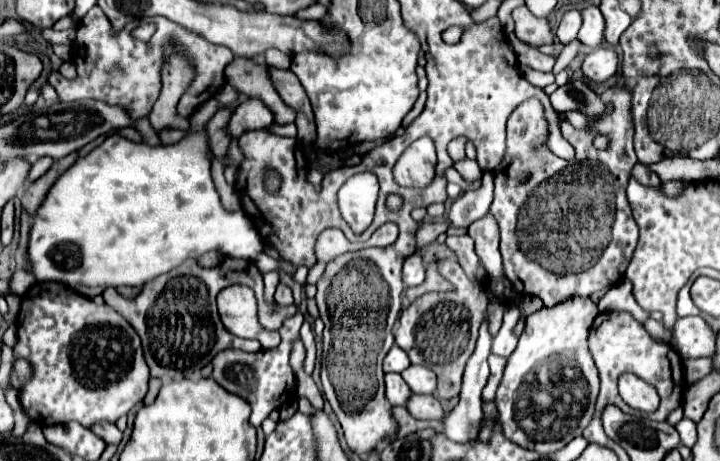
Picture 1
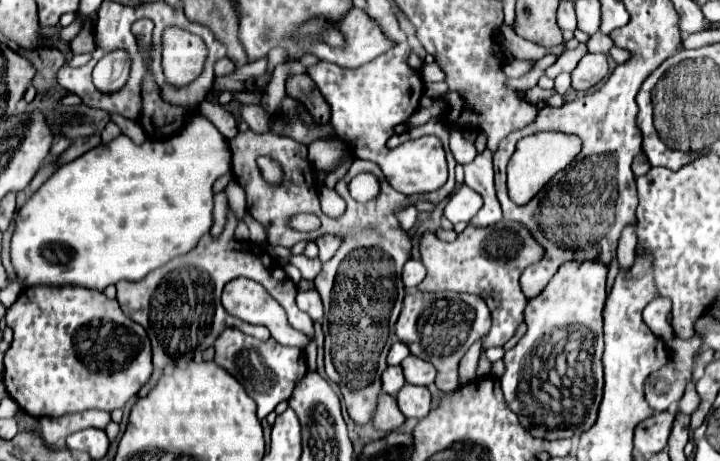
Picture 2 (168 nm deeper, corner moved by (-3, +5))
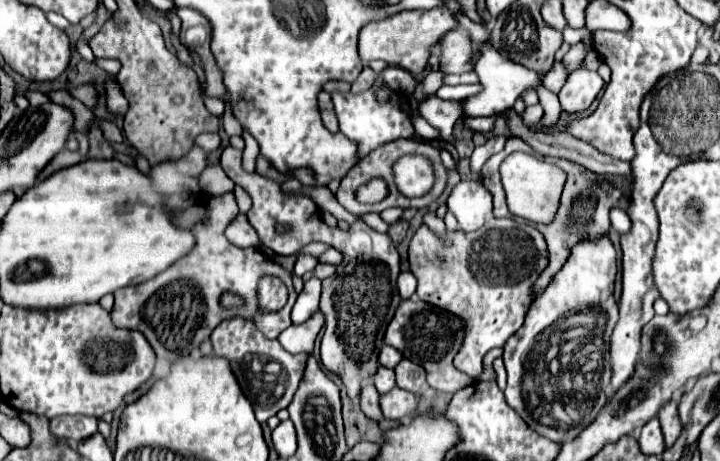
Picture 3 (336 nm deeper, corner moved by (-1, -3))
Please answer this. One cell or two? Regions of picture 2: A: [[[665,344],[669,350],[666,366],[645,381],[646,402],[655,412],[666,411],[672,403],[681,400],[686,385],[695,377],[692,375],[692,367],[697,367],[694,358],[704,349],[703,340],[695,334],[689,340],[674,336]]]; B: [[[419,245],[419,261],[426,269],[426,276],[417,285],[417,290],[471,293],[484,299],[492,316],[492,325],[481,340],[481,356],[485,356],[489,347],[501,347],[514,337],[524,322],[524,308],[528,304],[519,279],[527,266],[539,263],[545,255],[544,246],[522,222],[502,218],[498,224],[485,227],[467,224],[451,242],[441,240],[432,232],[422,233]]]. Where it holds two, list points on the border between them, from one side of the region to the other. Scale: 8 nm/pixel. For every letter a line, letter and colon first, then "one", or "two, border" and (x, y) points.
A: one
B: one

